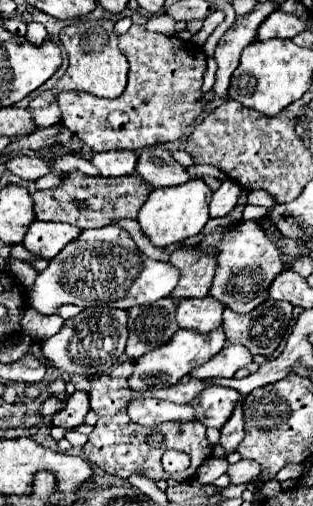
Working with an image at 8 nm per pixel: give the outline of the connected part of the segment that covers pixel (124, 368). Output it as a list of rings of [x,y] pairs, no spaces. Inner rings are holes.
[[[124,362],[116,364],[114,372],[106,376],[92,376],[92,390],[90,390],[90,406],[98,414],[98,422],[94,426],[94,432],[90,434],[90,440],[84,446],[84,458],[102,470],[106,470],[112,476],[118,478],[130,478],[132,474],[146,476],[154,482],[174,478],[178,482],[190,482],[196,476],[198,466],[212,456],[212,444],[206,440],[206,428],[202,424],[158,424],[156,428],[144,428],[140,424],[134,424],[126,414],[126,404],[130,400],[140,398],[140,392],[132,392],[126,384],[126,378],[132,374],[134,364]],[[166,450],[180,450],[186,452],[192,460],[190,468],[184,472],[168,474],[162,468],[162,454]]]

